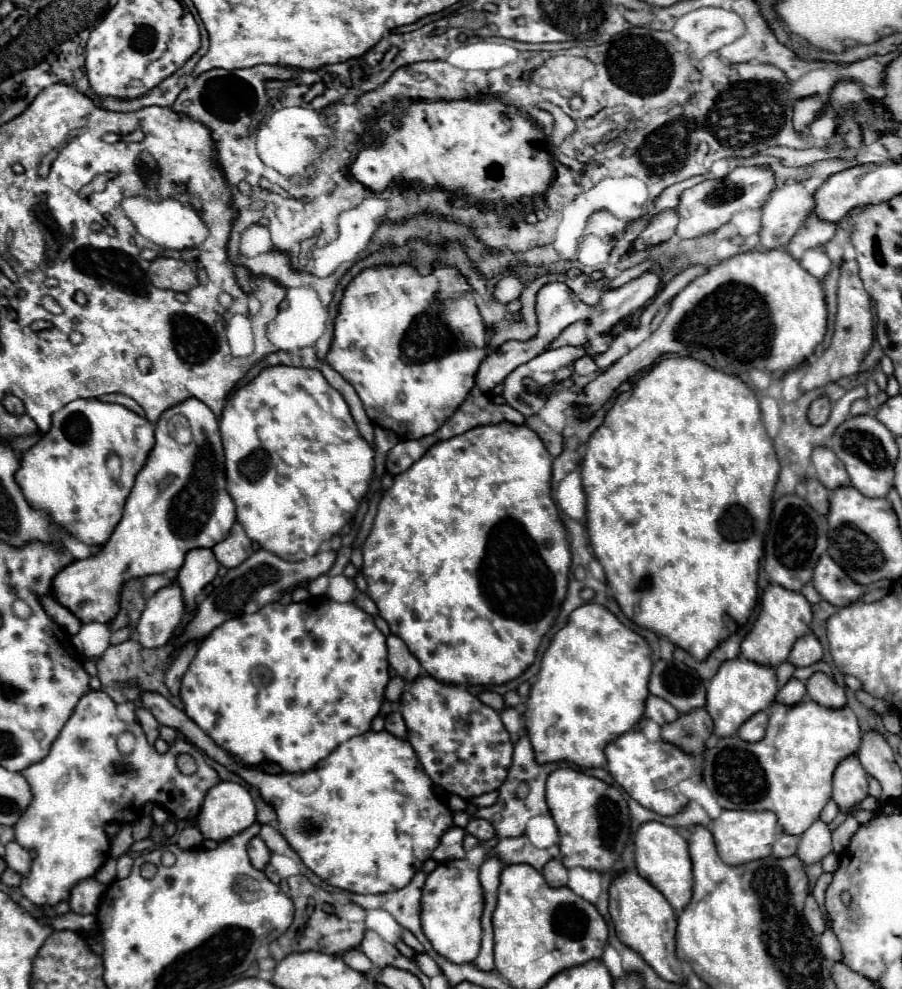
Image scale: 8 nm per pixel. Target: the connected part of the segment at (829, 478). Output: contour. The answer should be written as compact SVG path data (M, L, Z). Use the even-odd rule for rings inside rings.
M819 446L819 450L813 450L811 460L817 472L817 480L823 486L827 486L829 490L835 490L839 486L849 486L845 466L843 462L839 462L839 458L835 458L835 452L831 448Z

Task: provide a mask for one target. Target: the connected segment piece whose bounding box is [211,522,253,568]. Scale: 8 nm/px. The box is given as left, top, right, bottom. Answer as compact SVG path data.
M235 522L233 528L229 530L229 536L223 542L217 542L211 550L225 568L235 568L253 554L251 540L247 538L247 534L245 534L243 526L239 526L239 522Z

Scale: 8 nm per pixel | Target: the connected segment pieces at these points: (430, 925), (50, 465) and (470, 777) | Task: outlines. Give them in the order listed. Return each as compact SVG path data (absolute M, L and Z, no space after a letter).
M449 860L441 862L427 876L419 920L423 934L439 956L455 964L469 964L477 958L481 948L481 912L483 890L479 886L479 868L469 866L465 860Z
M77 398L53 416L51 430L23 454L23 466L15 478L27 502L33 508L51 514L53 522L67 530L69 536L89 546L105 544L121 520L125 498L129 496L135 476L143 468L153 444L155 434L147 418L127 410L121 404L101 402L97 398Z
M431 676L407 682L399 706L407 726L407 740L433 784L465 800L493 792L503 784L511 766L513 744L497 710L485 706L471 692Z

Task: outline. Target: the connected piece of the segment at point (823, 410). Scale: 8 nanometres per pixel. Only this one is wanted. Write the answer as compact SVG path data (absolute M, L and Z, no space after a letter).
M825 394L819 396L817 400L813 400L811 406L809 406L809 420L811 420L811 424L815 424L815 426L825 424L827 418L829 418L831 406L833 406L833 402Z

